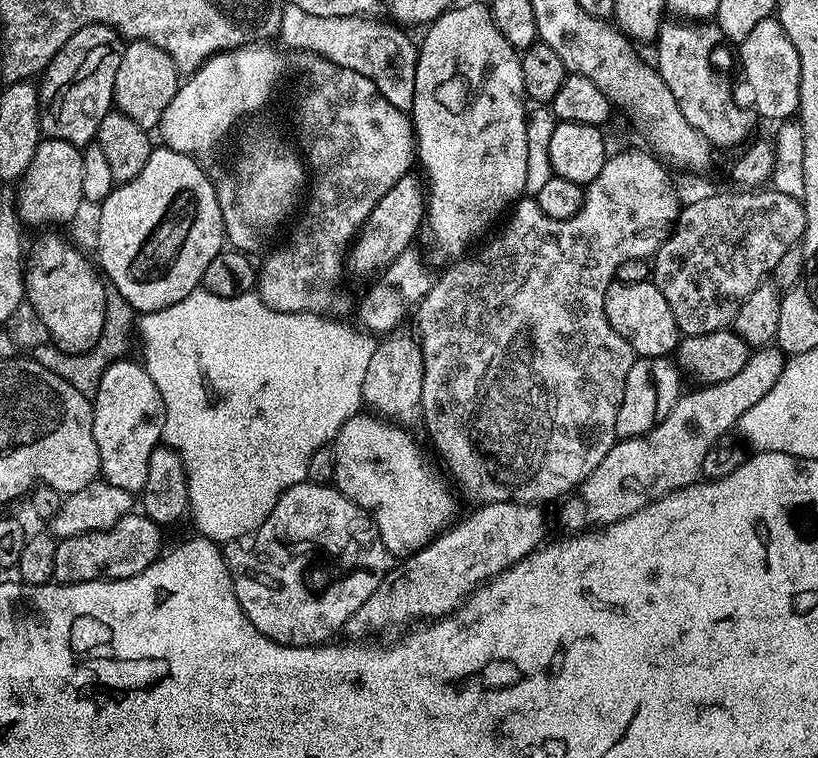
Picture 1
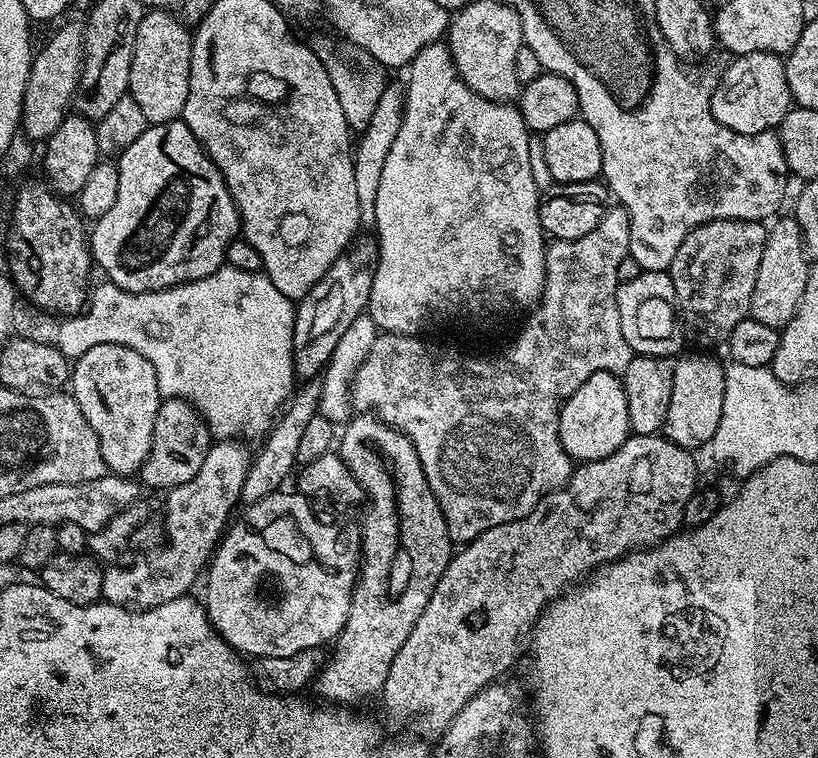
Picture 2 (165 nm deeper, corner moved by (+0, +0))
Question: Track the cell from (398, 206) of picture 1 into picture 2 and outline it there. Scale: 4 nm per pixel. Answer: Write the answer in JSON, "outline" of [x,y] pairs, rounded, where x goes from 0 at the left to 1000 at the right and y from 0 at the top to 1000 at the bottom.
{"outline":[[[435,319],[428,331],[414,338],[403,356],[361,402],[359,446],[357,447],[357,488],[367,504],[388,500],[401,484],[418,441],[428,435],[428,425],[446,416],[455,387],[455,361],[461,328]]]}

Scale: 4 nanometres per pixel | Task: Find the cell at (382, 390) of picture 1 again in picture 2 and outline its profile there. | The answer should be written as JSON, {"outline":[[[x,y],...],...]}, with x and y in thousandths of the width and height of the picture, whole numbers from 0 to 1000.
{"outline":[[[436,545],[414,571],[413,599],[443,641],[450,672],[445,675],[445,693],[438,697],[440,759],[435,761],[425,814],[421,830],[408,846],[411,856],[397,869],[396,880],[384,897],[384,908],[407,930],[436,931],[449,918],[458,913],[461,917],[468,909],[472,889],[477,889],[477,873],[482,873],[482,863],[491,858],[491,847],[501,842],[501,831],[506,831],[506,821],[511,821],[516,805],[521,805],[521,794],[526,794],[535,763],[540,763],[545,747],[553,740],[555,719],[501,578],[469,558],[458,545]]]}

